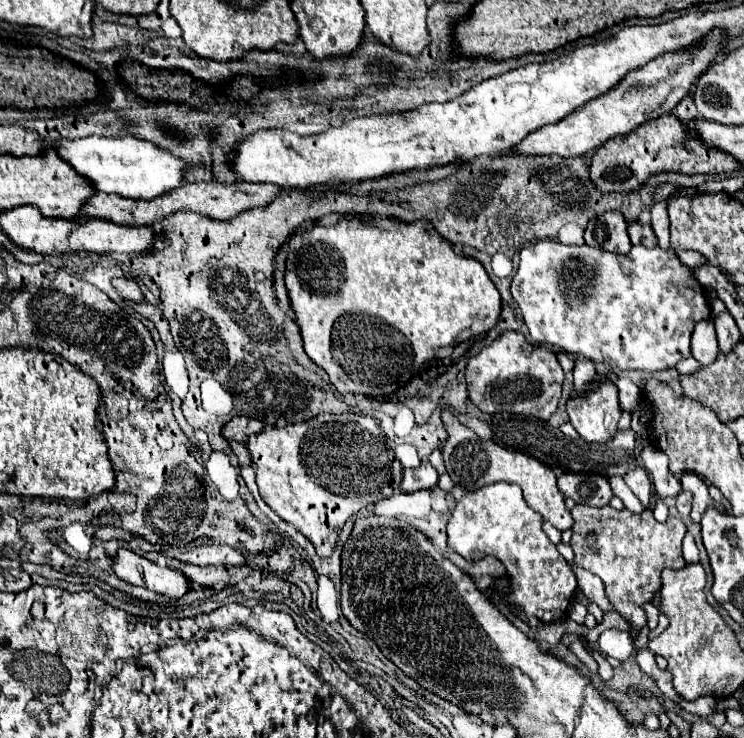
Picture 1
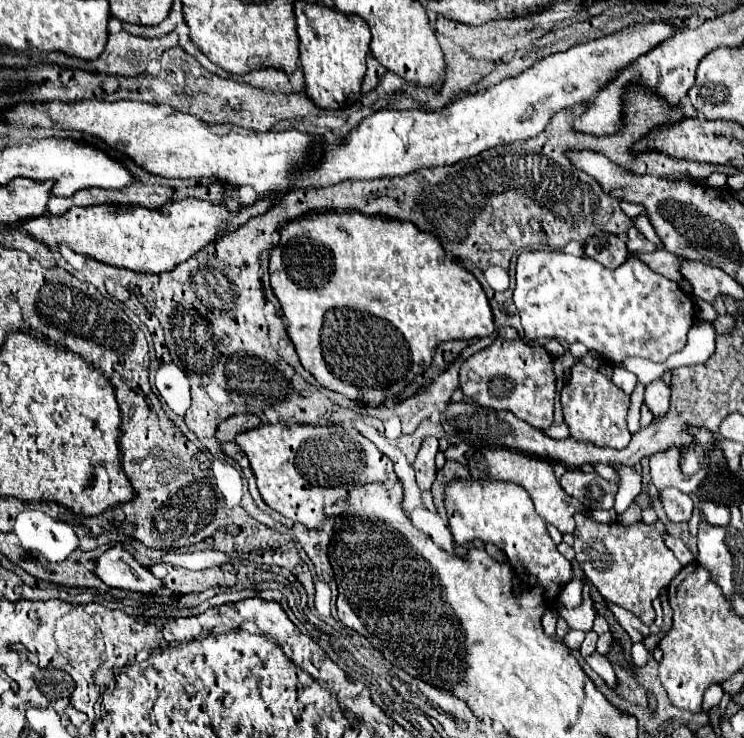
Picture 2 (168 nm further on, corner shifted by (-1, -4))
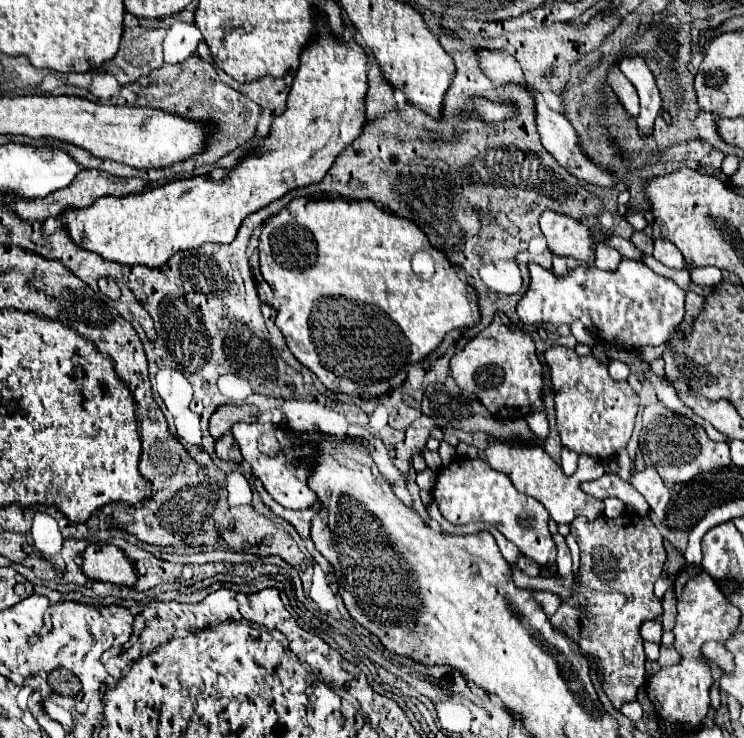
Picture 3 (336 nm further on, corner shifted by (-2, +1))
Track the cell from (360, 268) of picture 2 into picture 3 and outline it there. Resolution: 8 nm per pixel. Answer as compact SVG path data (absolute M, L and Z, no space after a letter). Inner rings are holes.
M300 197L292 199L292 203L288 203L288 207L284 207L278 215L268 219L268 223L262 227L260 269L262 269L264 279L268 281L268 285L274 291L274 309L278 311L276 325L284 333L288 349L332 393L348 393L348 395L356 395L362 399L382 397L384 393L388 393L396 387L402 387L406 381L406 367L422 361L426 355L436 351L446 333L450 333L452 329L468 329L468 327L474 327L480 323L478 293L472 285L468 285L466 281L462 281L456 275L456 271L448 263L446 255L442 251L436 251L436 247L432 247L428 243L428 237L420 231L420 227L416 227L416 223L412 223L404 217L396 217L390 211L378 209L372 201L348 201L348 199L338 197L338 199L318 199L318 201L304 203L304 199L300 199Z

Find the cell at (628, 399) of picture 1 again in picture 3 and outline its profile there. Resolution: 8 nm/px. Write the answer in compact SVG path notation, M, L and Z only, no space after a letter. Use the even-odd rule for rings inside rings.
M610 361L608 371L610 371L610 377L616 379L616 381L626 381L628 375L630 375L628 365L624 365L624 363L620 363L620 361Z

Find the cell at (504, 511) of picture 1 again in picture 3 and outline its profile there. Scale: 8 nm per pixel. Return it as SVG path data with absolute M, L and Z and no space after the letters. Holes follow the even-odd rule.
M456 457L448 467L438 473L432 495L436 497L438 509L442 511L444 519L448 519L452 525L468 525L478 521L490 523L528 559L536 561L538 565L556 563L556 545L548 531L548 511L534 497L516 491L508 475L494 471L484 459L470 461Z

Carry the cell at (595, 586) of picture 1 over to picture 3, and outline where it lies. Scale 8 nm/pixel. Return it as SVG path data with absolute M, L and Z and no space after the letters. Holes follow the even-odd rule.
M644 621L642 627L640 627L640 635L642 635L646 641L660 643L660 637L662 637L662 623L660 623L660 621Z

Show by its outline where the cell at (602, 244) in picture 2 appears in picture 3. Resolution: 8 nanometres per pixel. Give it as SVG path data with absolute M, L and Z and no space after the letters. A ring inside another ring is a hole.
M598 243L596 245L596 255L594 255L594 265L598 269L604 269L604 271L614 271L620 263L622 255L614 249L614 247L608 247L608 243Z

